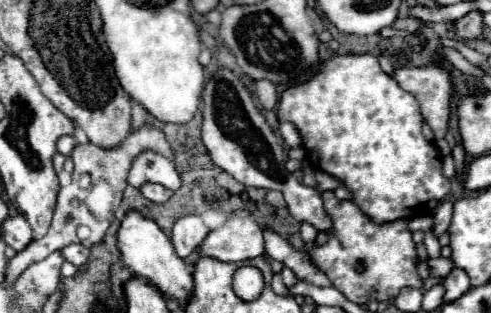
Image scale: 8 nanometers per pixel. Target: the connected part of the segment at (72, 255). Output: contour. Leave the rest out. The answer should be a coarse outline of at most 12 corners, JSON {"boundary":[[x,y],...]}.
{"boundary":[[82,243],[62,249],[66,261],[82,267],[90,257],[90,247]]}

